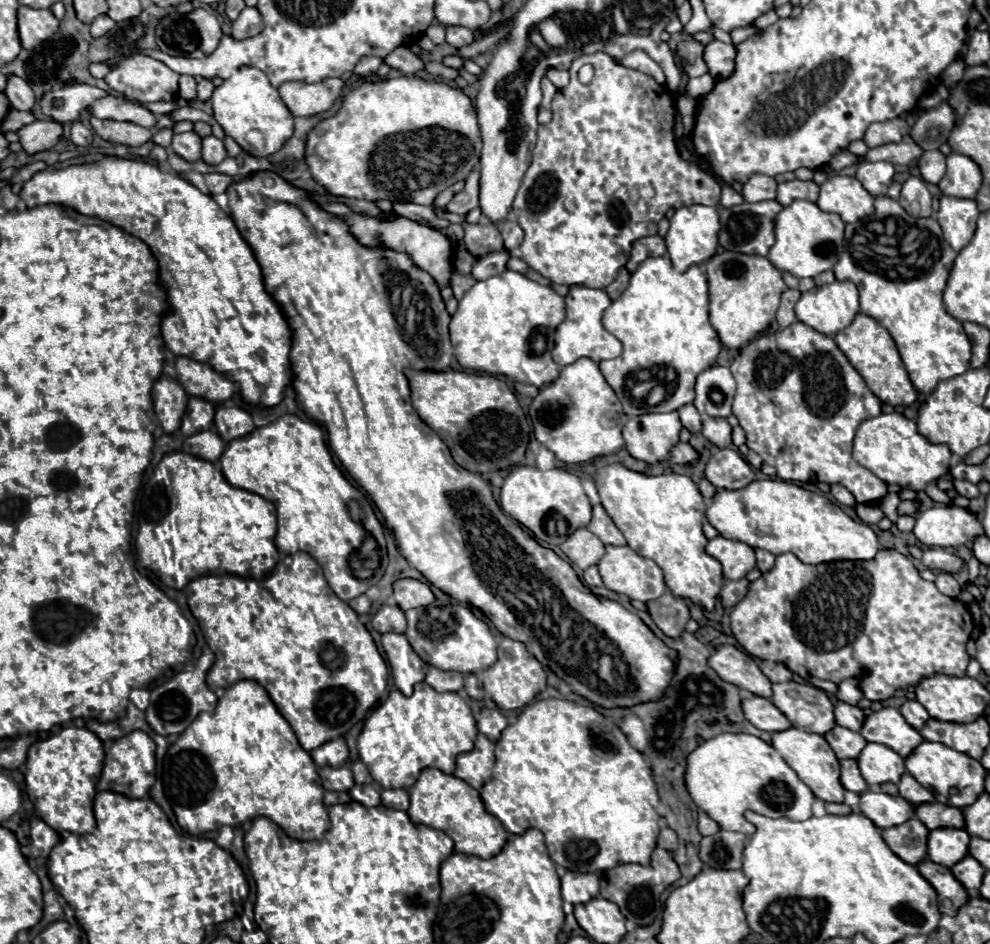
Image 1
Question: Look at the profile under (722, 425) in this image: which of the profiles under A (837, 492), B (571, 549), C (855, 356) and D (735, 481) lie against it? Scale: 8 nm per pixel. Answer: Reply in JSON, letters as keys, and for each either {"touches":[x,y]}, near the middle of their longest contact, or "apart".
{"A":"apart","B":"apart","C":"apart","D":{"touches":[723,447]}}

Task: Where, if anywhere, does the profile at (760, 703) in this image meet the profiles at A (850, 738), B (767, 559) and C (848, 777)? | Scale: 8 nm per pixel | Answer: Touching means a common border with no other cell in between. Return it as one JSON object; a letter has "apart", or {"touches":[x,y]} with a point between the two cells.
{"A":"apart","B":"apart","C":"apart"}

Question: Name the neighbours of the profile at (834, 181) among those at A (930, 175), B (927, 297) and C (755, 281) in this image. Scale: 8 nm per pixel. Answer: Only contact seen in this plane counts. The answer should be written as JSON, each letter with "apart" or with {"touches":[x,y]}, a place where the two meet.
{"A":"apart","B":{"touches":[865,217]},"C":"apart"}

